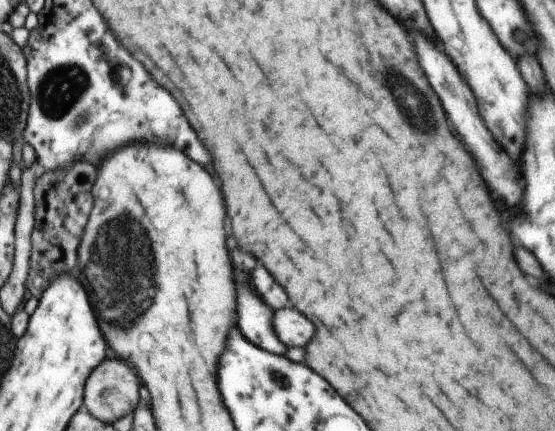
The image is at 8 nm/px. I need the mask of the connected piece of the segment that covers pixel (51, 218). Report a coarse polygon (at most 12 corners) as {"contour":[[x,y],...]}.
{"contour":[[96,166],[34,181],[26,289],[78,267]]}

